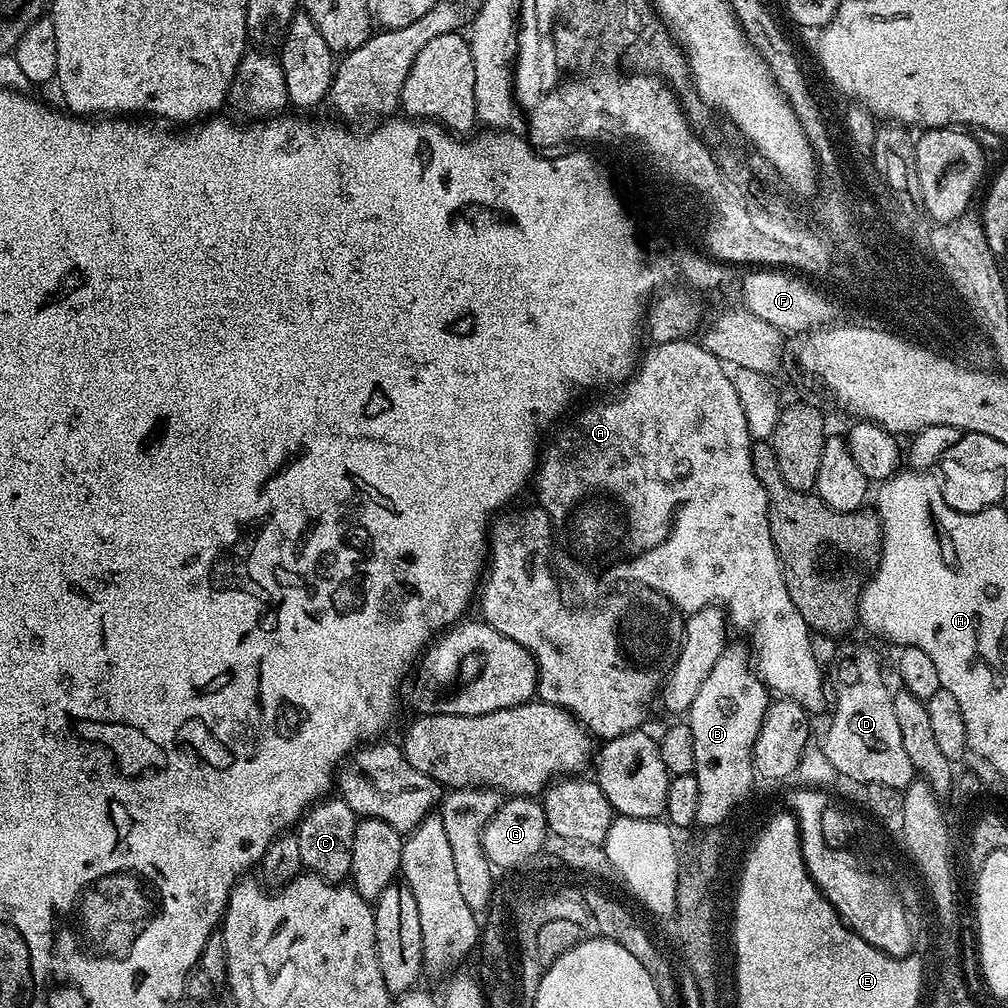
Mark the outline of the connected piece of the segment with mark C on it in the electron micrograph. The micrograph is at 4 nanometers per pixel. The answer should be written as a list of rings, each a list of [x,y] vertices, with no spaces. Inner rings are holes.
[[[342,798],[317,800],[305,811],[295,825],[303,867],[309,873],[323,880],[340,882],[352,871],[352,851],[354,850],[354,830],[358,819],[356,812]]]

